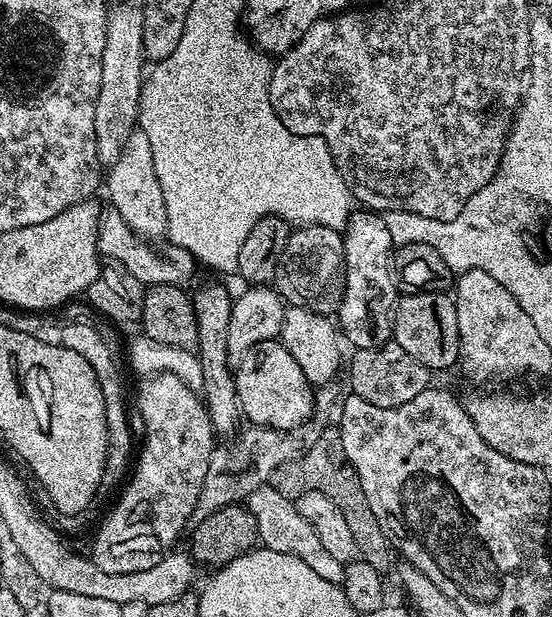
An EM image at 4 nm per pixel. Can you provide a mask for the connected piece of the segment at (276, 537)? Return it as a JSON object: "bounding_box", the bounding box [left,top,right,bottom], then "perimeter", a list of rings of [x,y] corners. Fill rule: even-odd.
{"bounding_box":[246,485,344,584],"perimeter":[[[265,485],[250,493],[246,506],[254,517],[254,525],[258,525],[256,537],[263,546],[269,547],[274,553],[290,553],[306,561],[306,565],[310,565],[310,569],[314,569],[314,573],[318,573],[322,581],[343,584],[344,564],[334,561],[334,556],[323,547],[322,541],[318,541],[314,525],[310,525],[310,521],[306,521],[302,513],[298,513],[293,500],[282,497],[278,489]]]}

